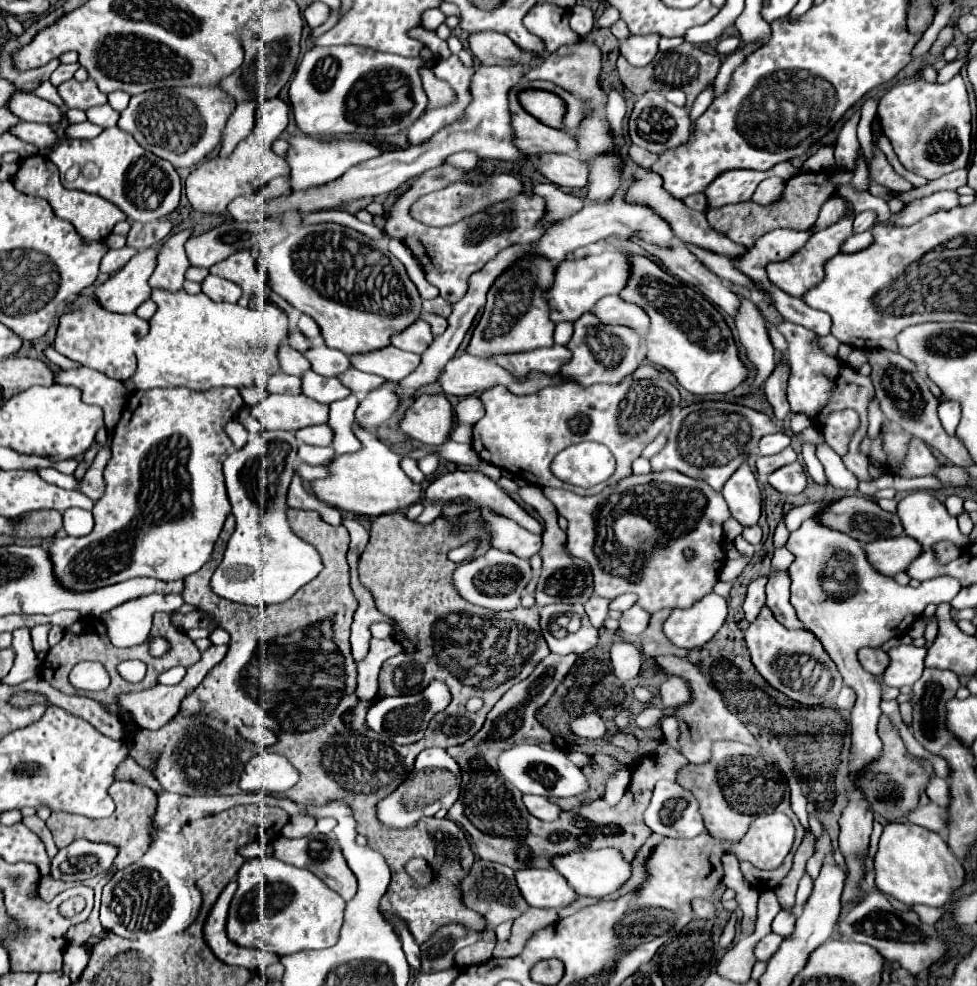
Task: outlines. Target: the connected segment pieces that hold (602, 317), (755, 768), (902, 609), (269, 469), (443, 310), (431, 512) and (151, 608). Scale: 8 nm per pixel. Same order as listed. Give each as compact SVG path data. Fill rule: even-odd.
M609 295L599 299L591 313L595 313L595 317L599 317L599 321L603 321L605 325L623 325L635 329L639 335L645 333L649 327L647 313L633 303L621 301L619 295Z
M715 745L711 761L703 765L689 763L677 771L677 783L689 789L695 799L699 801L699 813L703 817L703 823L707 831L713 837L719 839L741 839L747 833L747 827L755 821L757 815L767 813L767 811L781 811L791 817L795 827L795 838L792 849L785 861L773 869L773 871L761 871L753 867L751 863L741 863L741 873L743 877L757 889L757 891L769 891L775 889L775 885L781 883L781 879L789 873L793 864L793 858L797 848L803 839L803 827L797 819L797 815L791 811L791 801L789 801L789 785L785 779L785 773L777 763L769 763L763 757L747 757L747 755L737 755L737 757L723 757L719 753L719 745Z
M815 519L803 521L803 525L789 535L787 549L795 555L795 561L789 567L791 577L791 605L797 611L797 617L805 627L825 645L825 651L835 661L843 683L857 693L855 707L851 711L851 759L849 759L849 777L847 777L847 797L849 805L845 807L839 819L839 849L847 857L849 877L845 881L841 901L855 901L863 881L861 855L867 853L869 835L873 829L873 809L867 801L863 789L859 789L859 773L879 759L883 743L877 733L877 723L881 717L881 685L871 673L867 673L857 661L857 651L861 647L881 647L885 641L907 633L913 621L923 613L929 603L949 603L961 589L959 581L949 575L939 575L929 581L923 581L919 587L901 587L891 577L877 573L865 559L863 543L847 537L845 533L831 531L821 527ZM837 553L845 553L847 559L837 559Z
M263 431L261 435L251 437L243 449L233 451L231 455L225 457L223 473L225 473L225 485L233 507L233 515L237 519L237 529L229 539L221 565L215 569L211 577L211 589L219 597L250 606L283 603L291 595L295 595L297 589L301 589L321 573L323 563L319 559L317 549L295 537L285 517L285 507L287 507L285 497L293 477L295 463L297 463L297 439L295 433L291 431Z
M441 295L435 297L435 299L423 301L423 311L429 311L429 313L441 315L441 317L449 317L451 315L451 309L453 309L453 305L449 301L443 301Z
M453 471L453 473L449 473L449 475L441 475L439 479L435 479L435 481L427 487L425 490L425 500L427 503L421 515L416 519L417 523L419 523L419 525L429 525L429 523L440 516L445 499L457 499L457 497L461 497L461 495L471 497L471 501L475 501L477 505L485 505L485 507L489 507L491 511L495 511L495 513L499 513L499 515L503 515L503 517L509 517L509 519L517 521L521 527L525 527L525 529L529 529L529 531L533 531L533 533L541 533L541 531L543 531L543 529L539 527L539 521L535 521L523 507L519 507L493 479L489 479L489 477L481 475L481 473L463 473L463 471Z
M177 593L143 595L139 599L131 599L107 611L101 619L107 625L111 643L115 647L133 647L149 641L153 613L157 611L173 613L181 605L183 605L183 599Z

